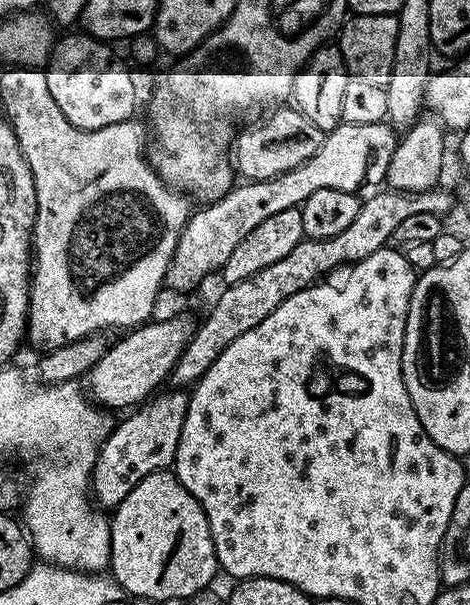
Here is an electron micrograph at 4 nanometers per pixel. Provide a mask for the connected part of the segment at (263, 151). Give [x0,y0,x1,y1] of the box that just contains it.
[232,107,323,181]

